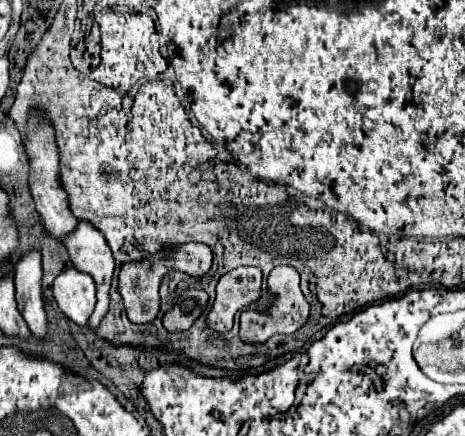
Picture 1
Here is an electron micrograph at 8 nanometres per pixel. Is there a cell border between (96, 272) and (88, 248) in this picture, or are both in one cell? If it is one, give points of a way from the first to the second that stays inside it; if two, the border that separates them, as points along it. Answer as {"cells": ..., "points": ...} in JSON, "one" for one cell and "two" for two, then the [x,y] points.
{"cells":"one","points":[[96,260]]}

